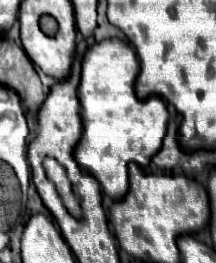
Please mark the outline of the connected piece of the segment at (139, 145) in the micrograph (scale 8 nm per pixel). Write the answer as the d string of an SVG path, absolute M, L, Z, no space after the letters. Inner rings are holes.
M107 38L89 46L83 60L81 84L77 88L83 134L75 146L75 160L83 170L95 176L103 192L115 200L123 198L129 190L127 164L135 162L141 168L147 166L159 152L169 122L169 112L163 98L149 96L139 100L135 96L133 84L137 72L139 62L133 46L119 38Z

